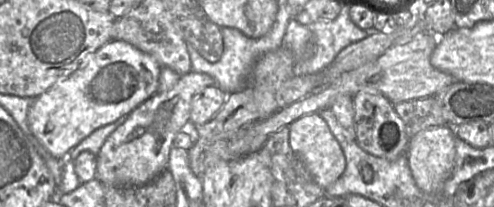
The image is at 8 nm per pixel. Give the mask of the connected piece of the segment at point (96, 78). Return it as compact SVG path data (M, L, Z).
M109 41L76 71L33 100L28 113L32 134L50 155L64 157L93 131L126 117L155 95L161 67L128 42Z

